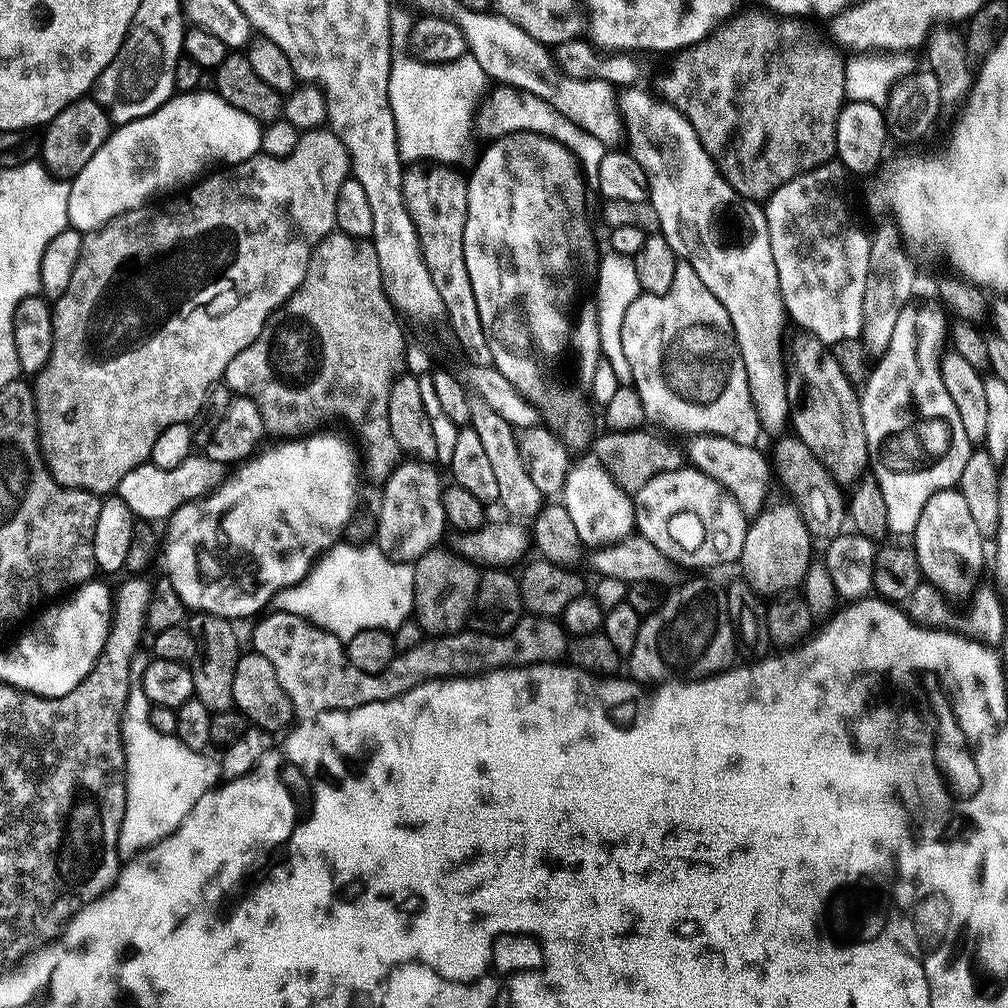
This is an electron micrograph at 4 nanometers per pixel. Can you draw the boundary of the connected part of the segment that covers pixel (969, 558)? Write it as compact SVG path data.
M956 488L936 492L922 506L918 526L914 533L914 551L918 558L921 577L940 589L945 597L968 596L976 592L981 583L980 571L984 568L986 537L978 530L974 517L966 507L966 498Z

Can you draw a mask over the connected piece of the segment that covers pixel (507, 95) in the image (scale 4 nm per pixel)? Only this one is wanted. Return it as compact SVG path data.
M498 86L491 94L487 95L488 108L494 115L496 132L507 134L510 132L537 132L543 136L548 136L551 140L556 140L564 144L575 153L585 169L595 170L602 162L606 151L606 144L596 137L592 137L586 130L580 129L572 121L568 121L558 110L552 108L542 98L536 97L533 93L523 92L517 88Z

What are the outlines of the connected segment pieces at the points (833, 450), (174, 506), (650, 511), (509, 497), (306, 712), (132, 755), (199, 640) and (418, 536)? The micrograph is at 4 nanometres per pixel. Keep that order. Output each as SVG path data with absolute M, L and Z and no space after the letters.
M800 334L793 344L791 341L786 379L789 401L794 402L790 408L791 431L814 450L814 458L822 462L837 484L855 485L870 468L870 446L866 442L857 385L855 388L848 381L849 373L838 366L829 345L807 334Z
M191 454L173 469L160 469L151 462L139 464L122 478L118 494L130 506L133 517L144 522L164 522L182 505L215 493L225 479L225 465L214 462L207 454Z
M696 467L657 472L636 489L634 507L635 527L652 544L677 544L688 552L701 548L716 560L739 561L749 521L731 494Z
M476 402L472 405L471 428L478 434L478 439L482 442L482 447L486 450L486 455L491 463L492 473L496 475L498 485L498 504L509 512L509 517L520 522L531 521L546 503L545 493L534 486L530 478L530 472L522 462L522 456L518 454L516 442L516 428L512 426L498 410L490 410L490 406Z
M279 610L266 617L252 632L251 651L262 654L270 666L274 666L274 674L278 674L278 682L282 682L282 690L292 703L292 711L297 717L311 718L323 712L350 710L358 706L366 706L370 702L393 700L406 694L411 688L423 684L428 678L467 678L473 674L497 672L500 668L529 668L535 664L555 664L565 659L570 648L570 637L563 625L548 618L537 618L535 615L525 615L504 636L491 636L475 630L461 630L454 636L438 636L428 638L413 649L399 653L378 674L366 674L366 670L358 670L348 660L344 652L344 644L333 632L317 628L315 624L301 622L289 612Z
M129 687L132 700L125 697L120 717L120 740L124 750L124 793L126 806L116 843L116 854L130 858L145 846L173 832L194 810L194 802L217 787L220 761L215 755L190 750L176 736L158 734L148 721L150 707L143 688Z
M193 611L186 620L187 630L196 640L196 658L190 664L194 696L211 713L230 712L234 708L234 670L240 661L242 647L232 624L229 617L198 611Z
M405 459L382 485L384 493L380 496L380 517L376 520L374 547L387 560L415 565L422 554L437 547L436 542L446 529L440 497L442 479L432 467L428 462Z

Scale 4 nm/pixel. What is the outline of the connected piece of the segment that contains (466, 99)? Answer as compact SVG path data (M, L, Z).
M465 54L450 63L422 64L409 57L397 57L392 64L388 97L396 127L396 149L408 162L427 162L432 156L460 156L467 147L468 120L477 115L476 103L485 95L489 77L471 54Z

